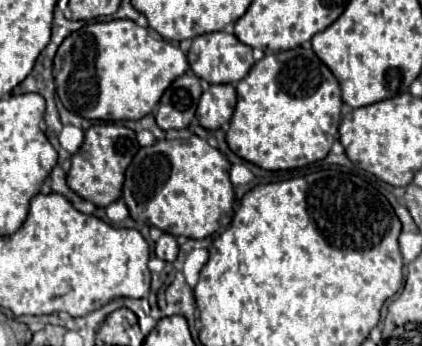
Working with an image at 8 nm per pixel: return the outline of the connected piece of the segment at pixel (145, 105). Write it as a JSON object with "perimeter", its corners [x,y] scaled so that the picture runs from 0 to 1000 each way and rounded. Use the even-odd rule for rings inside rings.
{"perimeter":[[[308,55],[209,66],[194,84],[175,90],[166,107],[156,107],[156,118],[147,118],[128,165],[128,228],[137,240],[133,269],[147,303],[161,321],[218,350],[277,353],[336,344],[341,332],[360,327],[360,315],[374,303],[384,269],[403,251],[403,240],[427,217],[436,217],[441,205],[445,171],[412,124],[391,116],[353,78],[327,78]]]}

